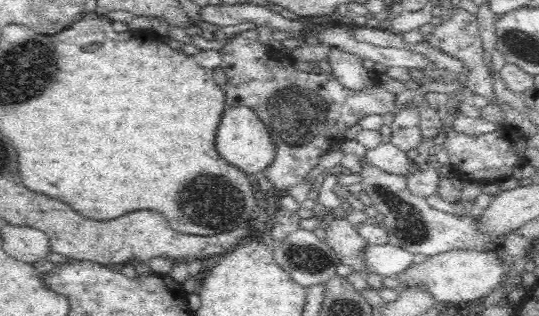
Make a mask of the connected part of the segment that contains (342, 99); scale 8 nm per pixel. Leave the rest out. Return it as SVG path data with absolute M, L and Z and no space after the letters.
M255 29L240 32L228 37L224 42L219 67L226 75L226 82L222 86L224 90L225 105L229 107L246 106L258 115L260 121L269 129L270 137L276 147L276 155L272 163L262 169L261 173L277 190L288 190L289 187L299 183L314 183L308 177L311 169L318 165L319 159L330 149L337 140L345 139L346 130L356 125L362 117L378 113L378 115L393 115L400 111L402 106L394 104L394 93L388 92L381 85L352 91L344 87L333 74L323 72L314 74L311 71L298 71L288 58L280 60L274 53L272 44L263 45L258 40Z

